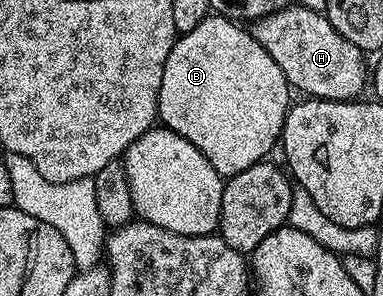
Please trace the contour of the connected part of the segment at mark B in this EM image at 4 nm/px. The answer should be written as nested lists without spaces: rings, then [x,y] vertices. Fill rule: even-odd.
[[[208,16],[192,32],[178,34],[172,52],[164,60],[164,76],[160,80],[158,117],[167,130],[196,144],[200,152],[223,176],[239,174],[252,164],[269,159],[279,145],[284,120],[292,105],[292,87],[286,82],[280,64],[260,48],[260,44],[237,21]]]

